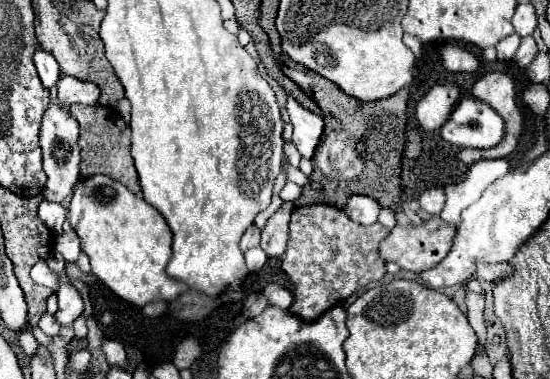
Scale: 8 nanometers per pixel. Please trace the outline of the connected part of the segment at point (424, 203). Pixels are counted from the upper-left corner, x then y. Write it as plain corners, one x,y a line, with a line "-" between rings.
433,187
433,189
427,189
421,193
419,197
419,203
421,203
421,209
431,213
431,215
439,215
443,205
445,205
445,191
439,189
439,187

